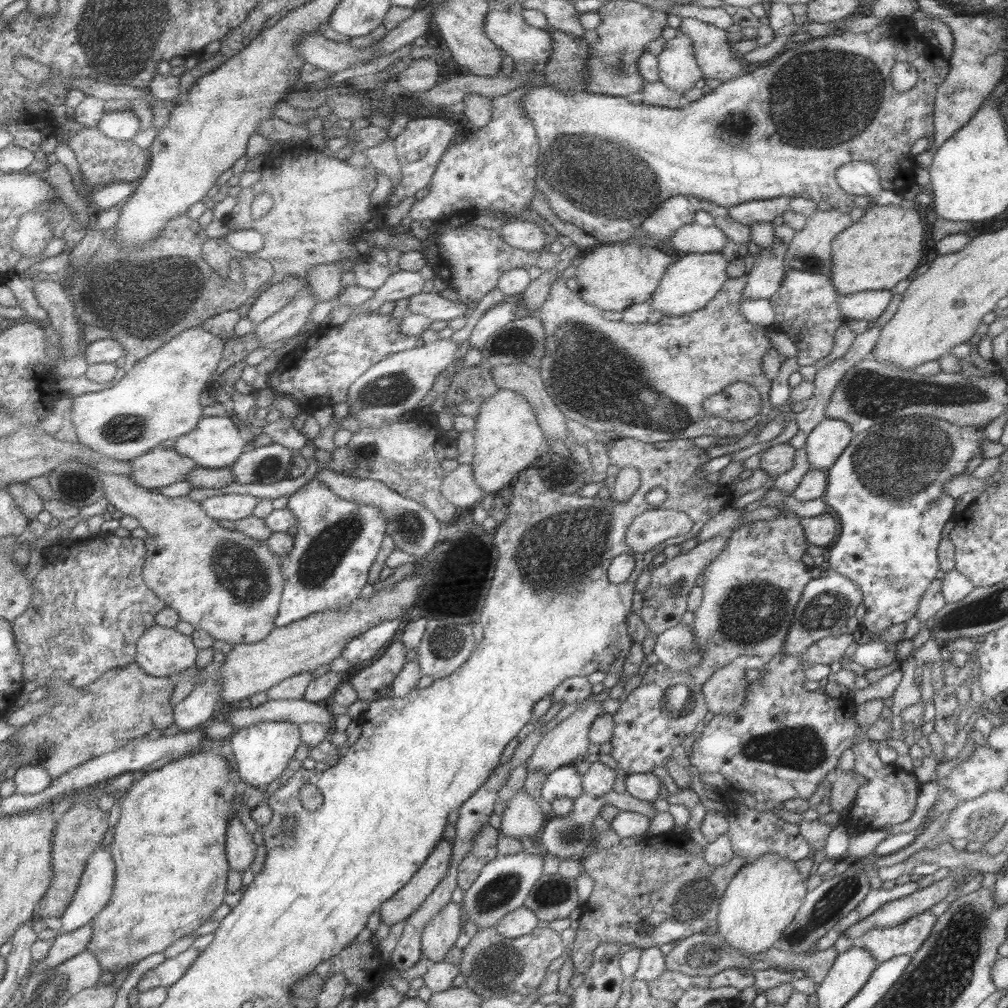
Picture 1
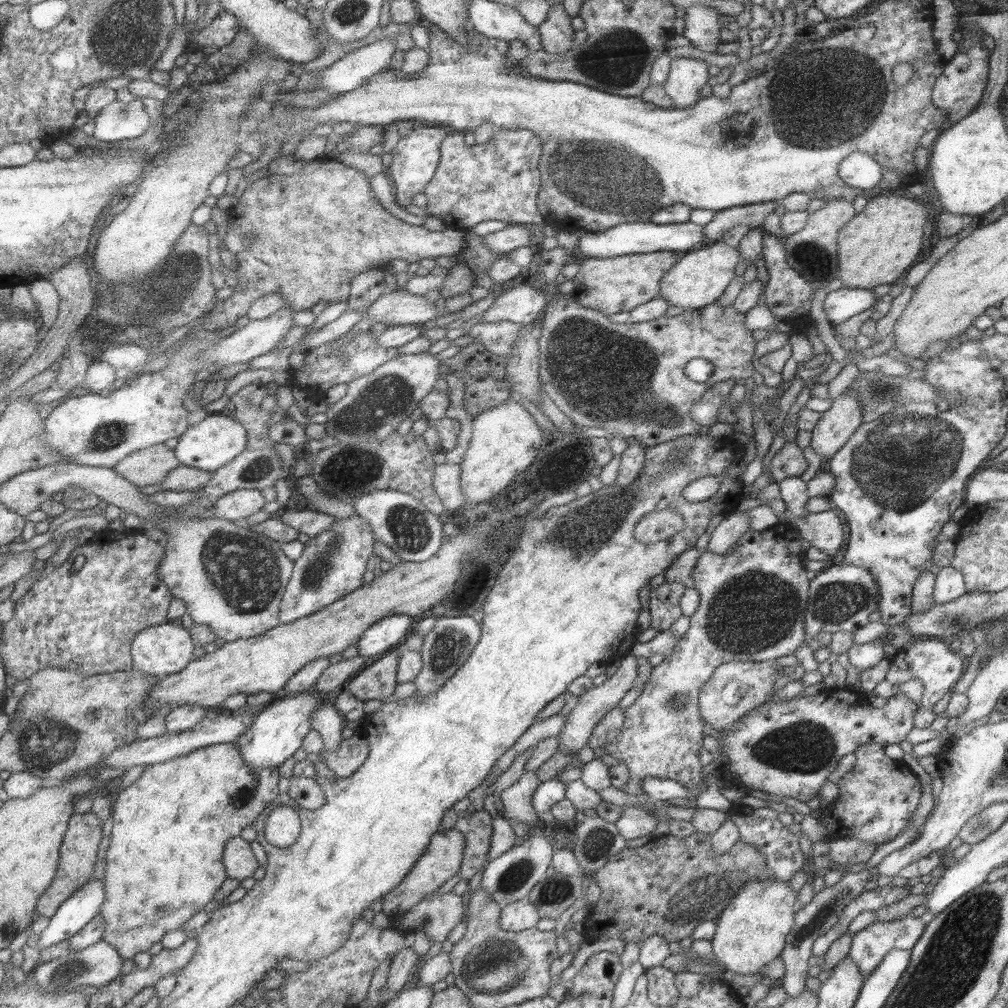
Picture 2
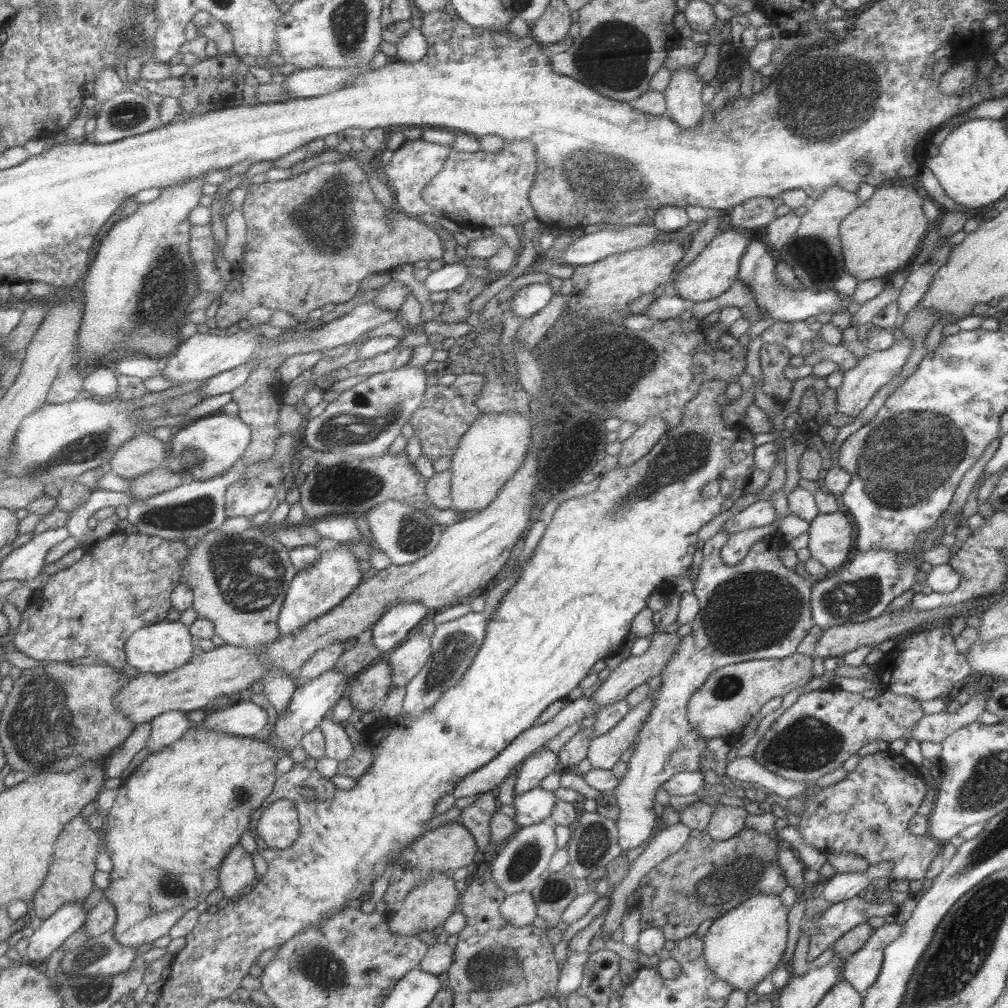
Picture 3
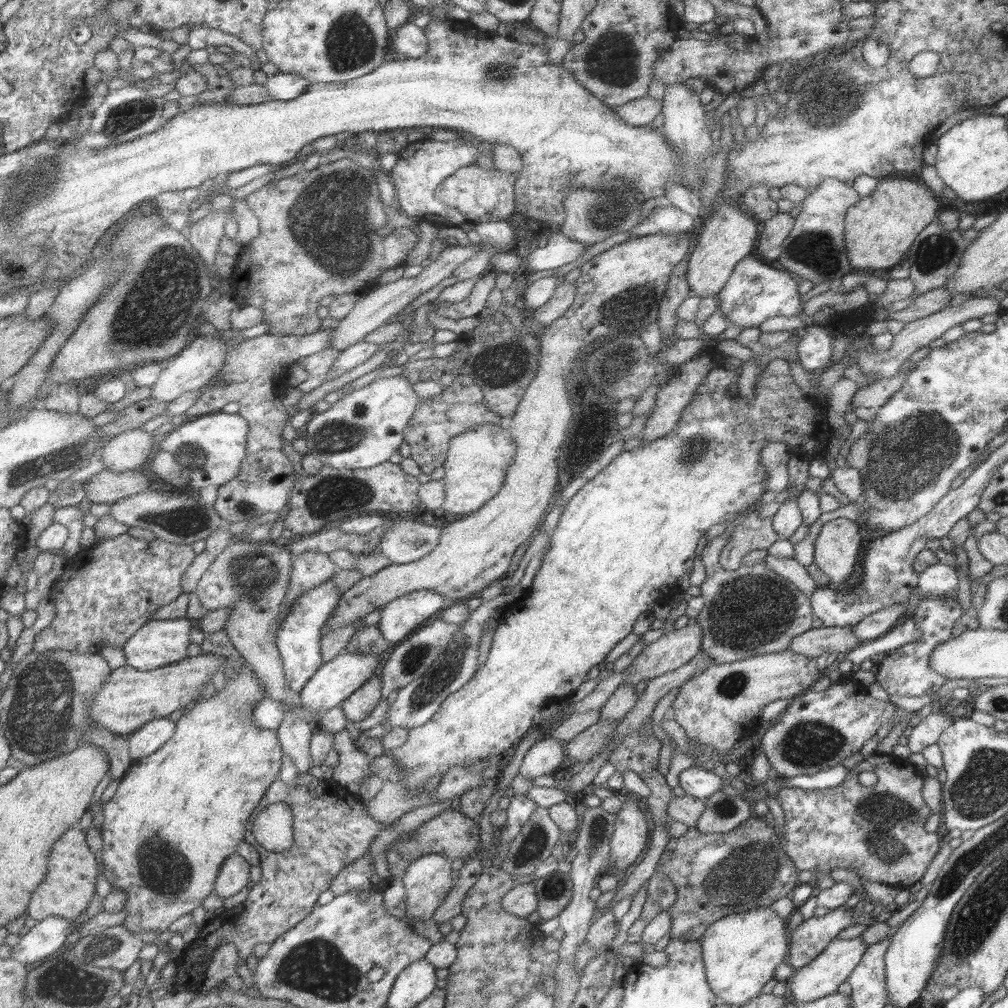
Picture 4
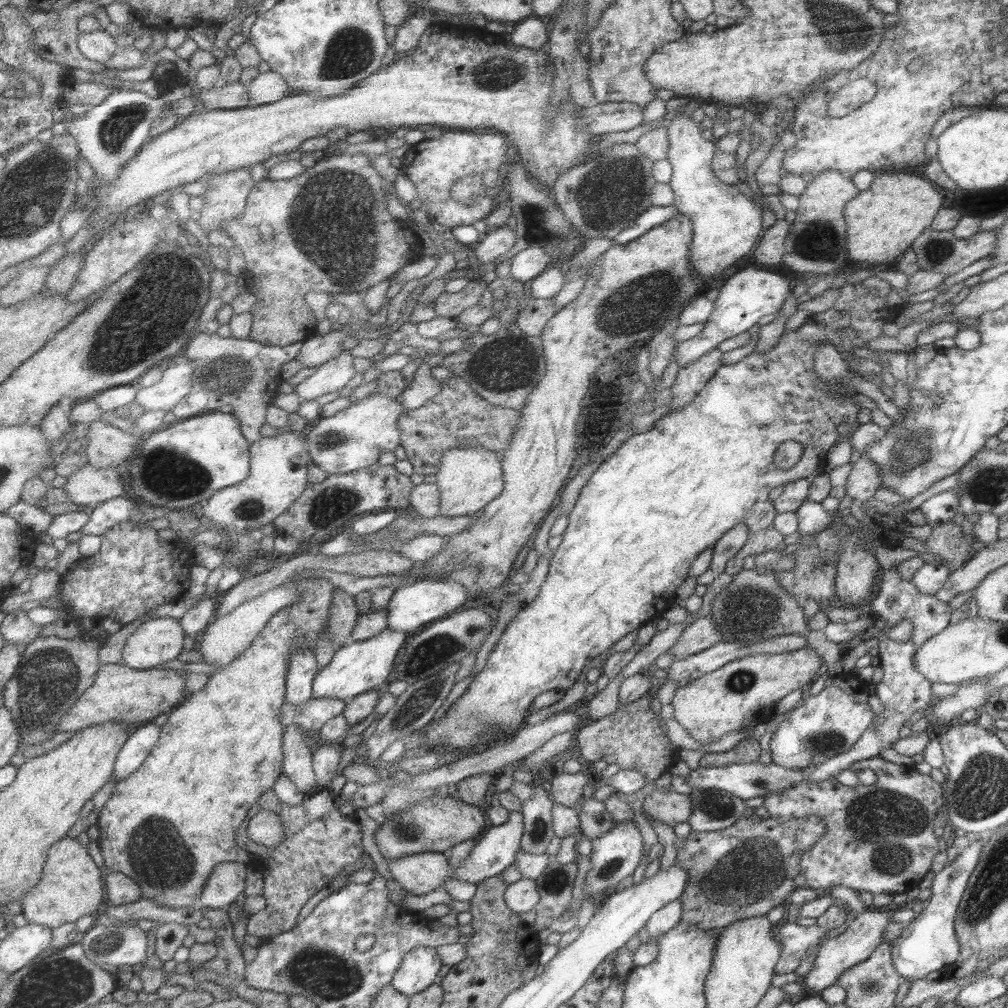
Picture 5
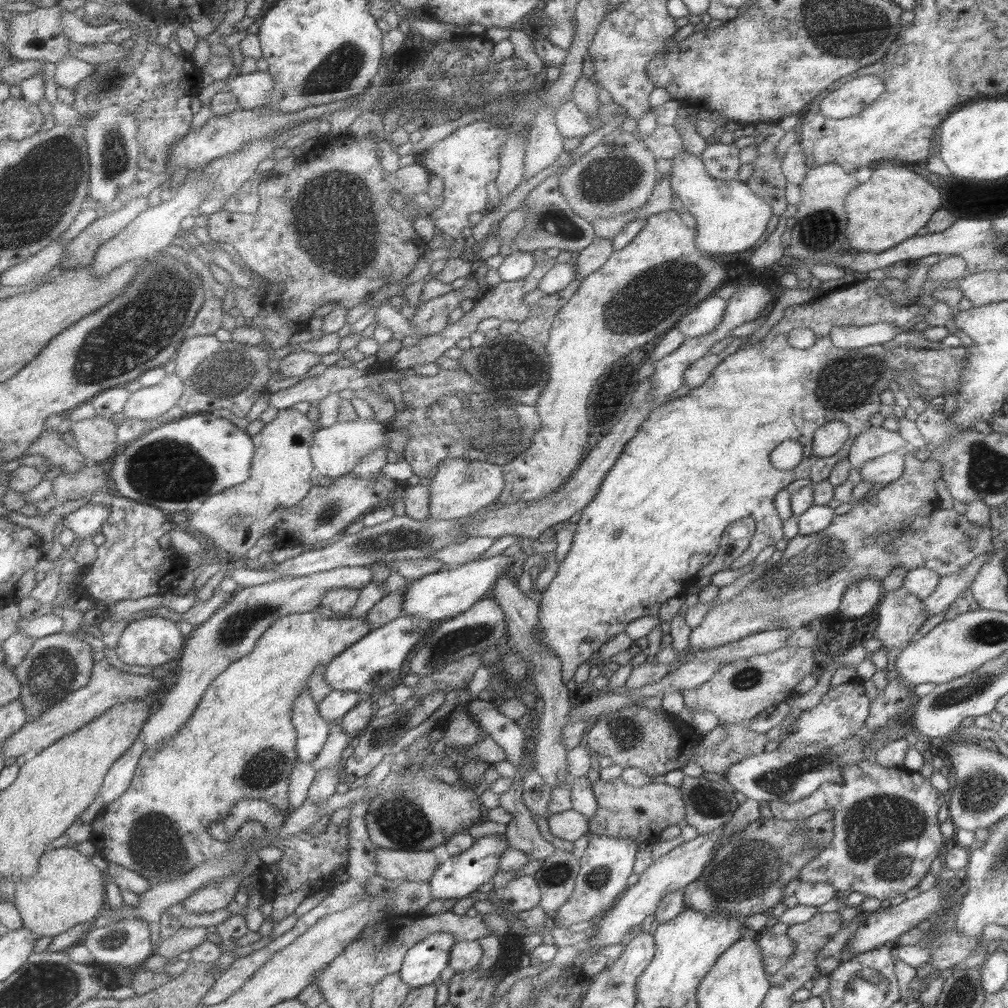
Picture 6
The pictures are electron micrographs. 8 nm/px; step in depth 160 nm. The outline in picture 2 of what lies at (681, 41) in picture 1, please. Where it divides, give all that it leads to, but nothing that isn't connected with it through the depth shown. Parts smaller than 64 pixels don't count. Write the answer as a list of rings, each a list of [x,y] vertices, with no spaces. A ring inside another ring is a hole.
[[[673,57],[664,91],[671,98],[674,108],[690,107],[701,96],[697,91],[709,80],[708,66],[702,60],[686,57]]]

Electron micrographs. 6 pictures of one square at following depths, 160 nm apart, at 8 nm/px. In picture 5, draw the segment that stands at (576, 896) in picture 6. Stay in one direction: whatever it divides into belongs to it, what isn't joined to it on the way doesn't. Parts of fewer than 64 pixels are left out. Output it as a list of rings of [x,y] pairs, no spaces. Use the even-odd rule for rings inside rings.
[[[625,820],[589,842],[591,842],[590,868],[585,875],[583,893],[587,898],[600,900],[607,893],[619,889],[620,882],[625,877],[632,875],[643,858],[643,840],[636,824]]]

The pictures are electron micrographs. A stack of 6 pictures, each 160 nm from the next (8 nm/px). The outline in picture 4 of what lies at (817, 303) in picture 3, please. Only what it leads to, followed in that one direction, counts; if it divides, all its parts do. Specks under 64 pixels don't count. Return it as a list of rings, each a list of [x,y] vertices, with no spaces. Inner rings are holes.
[[[753,254],[741,258],[731,271],[723,288],[717,296],[717,308],[727,315],[731,326],[736,324],[745,329],[759,326],[773,316],[798,316],[804,310],[804,302],[797,291],[798,278],[793,278],[788,271],[777,270],[757,260]]]

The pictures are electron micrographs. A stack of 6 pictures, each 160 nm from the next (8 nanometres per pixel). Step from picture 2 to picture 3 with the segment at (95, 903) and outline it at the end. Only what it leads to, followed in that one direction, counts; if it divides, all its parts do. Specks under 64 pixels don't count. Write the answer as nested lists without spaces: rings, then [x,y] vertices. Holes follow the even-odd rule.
[[[69,904],[44,919],[29,937],[25,960],[37,964],[45,958],[49,959],[55,950],[61,949],[63,943],[86,924],[88,913],[85,904]]]

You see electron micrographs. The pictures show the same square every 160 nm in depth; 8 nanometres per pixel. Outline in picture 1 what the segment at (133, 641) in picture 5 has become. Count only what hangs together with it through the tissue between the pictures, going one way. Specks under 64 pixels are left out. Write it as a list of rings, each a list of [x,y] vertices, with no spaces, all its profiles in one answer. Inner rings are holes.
[[[156,625],[140,638],[136,661],[150,675],[174,677],[195,664],[197,650],[190,636]]]

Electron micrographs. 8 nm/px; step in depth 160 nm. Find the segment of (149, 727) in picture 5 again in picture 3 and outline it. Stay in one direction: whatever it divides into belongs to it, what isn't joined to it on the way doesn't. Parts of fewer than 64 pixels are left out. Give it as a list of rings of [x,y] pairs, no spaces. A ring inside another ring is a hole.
[[[182,710],[167,711],[153,719],[151,722],[152,737],[148,744],[149,754],[161,751],[175,741],[181,740],[191,725],[193,723],[187,718],[187,713]]]

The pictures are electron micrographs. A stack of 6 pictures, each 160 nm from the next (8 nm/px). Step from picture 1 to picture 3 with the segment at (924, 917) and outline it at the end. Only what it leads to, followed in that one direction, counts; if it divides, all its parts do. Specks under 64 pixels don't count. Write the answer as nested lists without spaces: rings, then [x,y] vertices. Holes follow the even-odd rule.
[[[883,923],[874,928],[861,948],[851,954],[844,962],[843,978],[862,996],[879,975],[882,951],[902,933],[903,925]]]

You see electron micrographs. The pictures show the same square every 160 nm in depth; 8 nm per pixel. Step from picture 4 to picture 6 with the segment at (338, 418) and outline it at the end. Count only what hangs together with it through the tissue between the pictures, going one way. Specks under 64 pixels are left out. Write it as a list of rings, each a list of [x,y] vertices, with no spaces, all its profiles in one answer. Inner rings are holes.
[[[357,417],[355,420],[337,422],[331,426],[317,426],[309,447],[310,459],[314,465],[315,473],[318,476],[332,479],[351,473],[351,470],[359,464],[363,456],[372,450],[377,450],[377,448],[386,447],[388,431],[389,424],[379,423],[373,417],[367,420]]]

